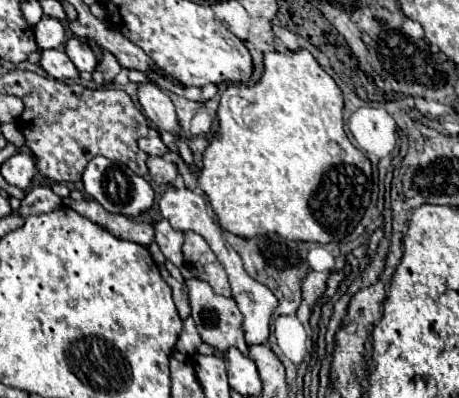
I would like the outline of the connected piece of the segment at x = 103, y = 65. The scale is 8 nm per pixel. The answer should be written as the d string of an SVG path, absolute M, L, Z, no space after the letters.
M104 53L100 57L100 63L98 63L96 71L92 73L92 79L98 87L108 87L120 71L122 71L122 67L116 63L116 57L110 55L110 53Z

